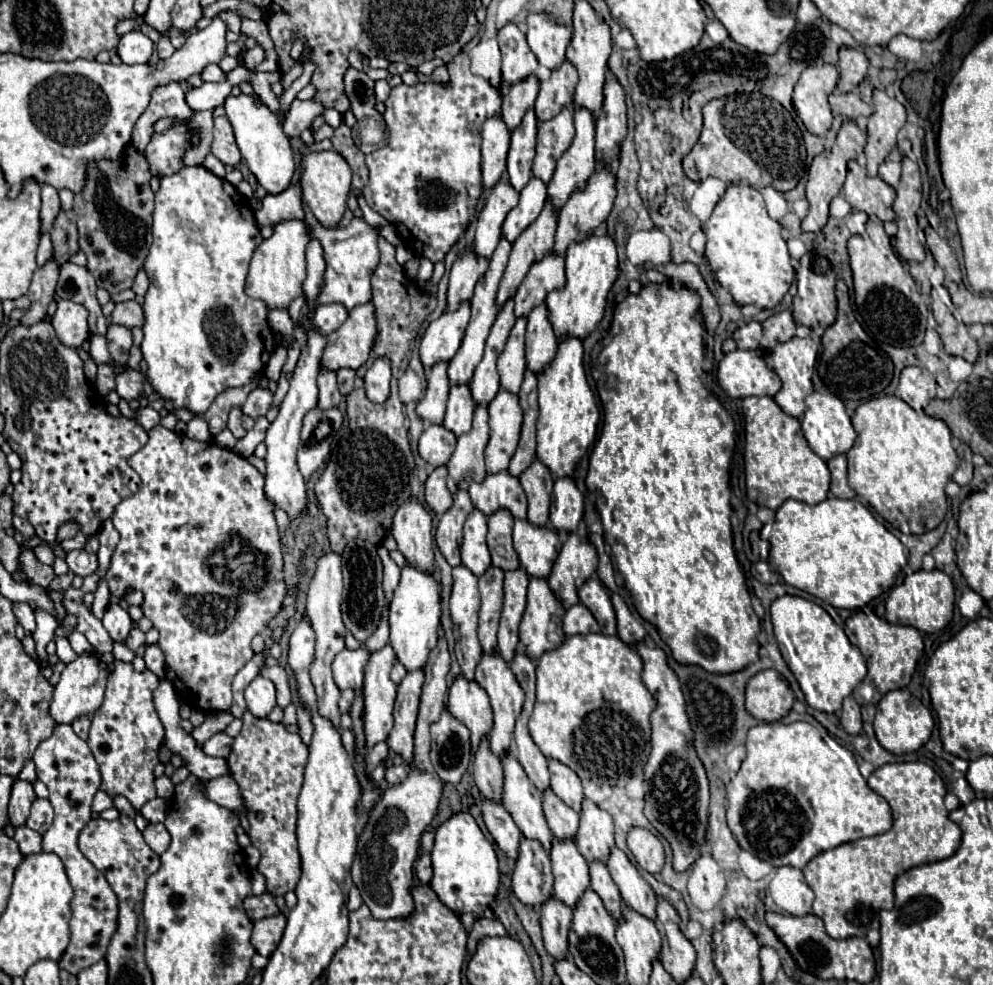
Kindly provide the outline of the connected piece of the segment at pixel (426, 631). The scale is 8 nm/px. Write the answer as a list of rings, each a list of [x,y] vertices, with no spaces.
[[[405,563],[401,567],[401,581],[391,601],[389,625],[391,625],[389,643],[395,655],[399,657],[399,661],[405,665],[405,669],[407,671],[423,669],[431,649],[437,645],[437,639],[439,639],[439,627],[441,627],[441,583],[439,579],[431,573],[421,571],[419,567],[411,563]]]

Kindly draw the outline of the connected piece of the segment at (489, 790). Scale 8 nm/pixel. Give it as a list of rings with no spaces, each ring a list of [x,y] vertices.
[[[487,737],[481,739],[475,753],[473,775],[483,797],[497,797],[497,801],[501,801],[501,759],[491,753]]]

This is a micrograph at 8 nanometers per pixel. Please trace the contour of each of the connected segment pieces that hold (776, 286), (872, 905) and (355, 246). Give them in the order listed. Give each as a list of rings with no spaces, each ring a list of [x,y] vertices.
[[[729,185],[713,215],[703,223],[707,235],[705,257],[723,289],[731,293],[737,305],[757,305],[773,309],[781,303],[795,279],[795,269],[781,235],[781,225],[767,215],[765,201],[751,185]]]
[[[921,761],[913,763],[887,763],[871,773],[867,779],[869,787],[887,799],[887,803],[893,809],[893,827],[885,831],[883,835],[873,835],[865,839],[857,839],[853,843],[843,843],[835,849],[823,851],[817,857],[813,857],[807,867],[803,869],[803,875],[809,883],[809,887],[815,893],[813,913],[823,919],[825,931],[833,939],[847,939],[847,937],[865,937],[869,929],[879,929],[879,911],[881,909],[893,909],[893,881],[897,875],[905,873],[911,867],[941,861],[951,857],[959,843],[961,843],[961,829],[949,819],[949,811],[943,805],[945,797],[945,783],[943,779]]]
[[[305,207],[305,215],[309,225],[313,225],[313,233],[317,233],[317,239],[321,241],[325,249],[325,285],[321,287],[319,303],[341,303],[349,311],[365,301],[371,299],[371,275],[379,265],[379,249],[377,249],[377,237],[379,229],[371,227],[363,217],[353,217],[353,221],[347,227],[341,229],[325,229],[313,213],[309,213],[309,207]]]

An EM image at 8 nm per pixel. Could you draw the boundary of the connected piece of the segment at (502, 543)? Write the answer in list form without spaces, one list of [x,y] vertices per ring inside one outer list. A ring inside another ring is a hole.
[[[499,509],[489,517],[489,533],[487,533],[487,545],[491,551],[493,565],[501,569],[517,569],[519,557],[513,549],[513,515],[507,509]]]

